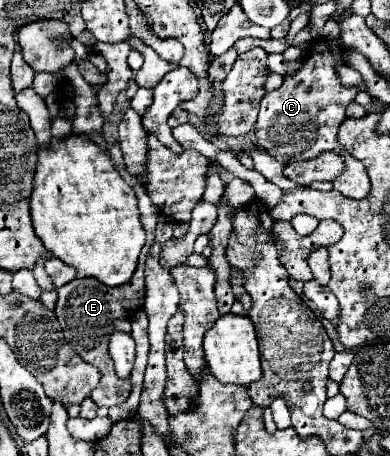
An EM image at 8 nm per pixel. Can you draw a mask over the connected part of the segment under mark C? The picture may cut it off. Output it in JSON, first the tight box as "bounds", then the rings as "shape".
{"bounds":[255,42,357,164],"shape":[[[315,42],[311,46],[309,62],[305,62],[297,74],[287,76],[281,88],[267,92],[261,100],[261,110],[255,124],[257,146],[283,164],[311,160],[327,150],[347,154],[337,140],[337,132],[341,122],[347,118],[345,108],[353,102],[355,94],[357,88],[345,88],[337,80],[335,58],[329,42]]]}

